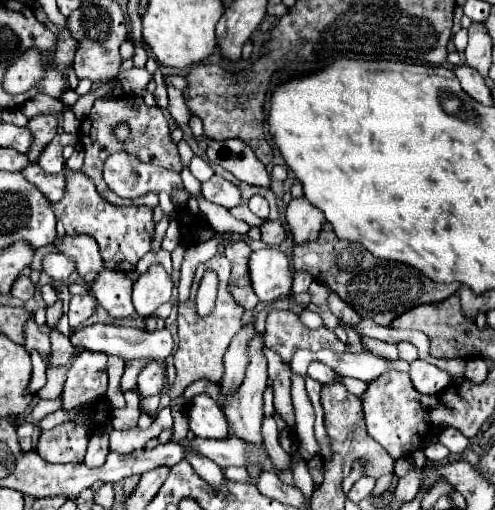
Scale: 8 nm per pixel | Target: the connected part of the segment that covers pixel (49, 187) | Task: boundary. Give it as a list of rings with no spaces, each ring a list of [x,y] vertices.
[[[28,165],[24,171],[26,179],[30,183],[34,183],[52,203],[60,201],[62,199],[62,193],[66,191],[66,175],[64,173],[58,173],[58,175],[50,175],[50,173],[44,173],[38,165]]]

